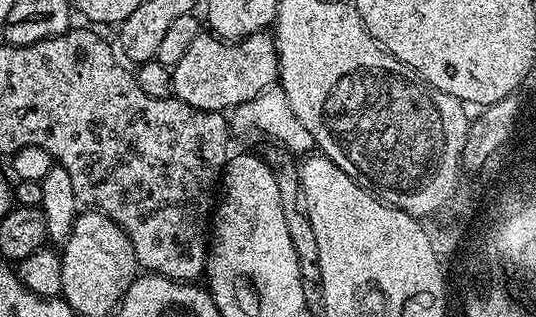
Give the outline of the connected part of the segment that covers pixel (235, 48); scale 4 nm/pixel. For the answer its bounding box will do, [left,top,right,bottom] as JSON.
[171,31,279,113]

